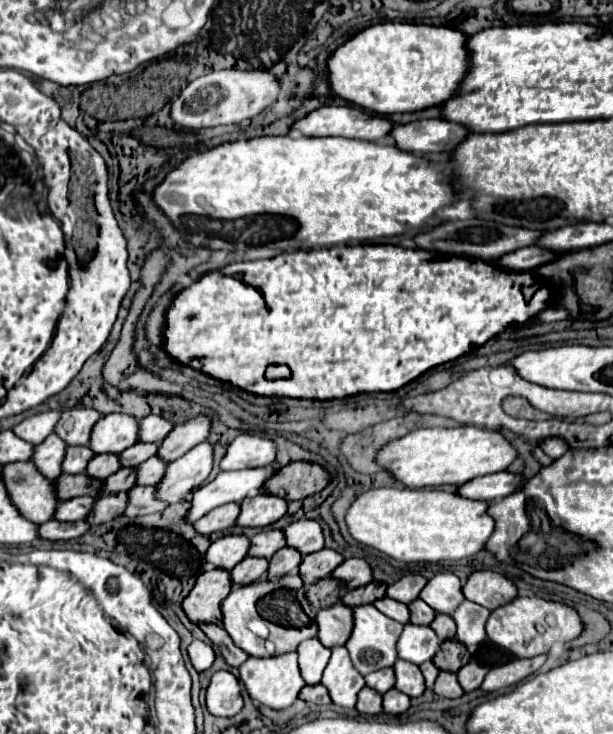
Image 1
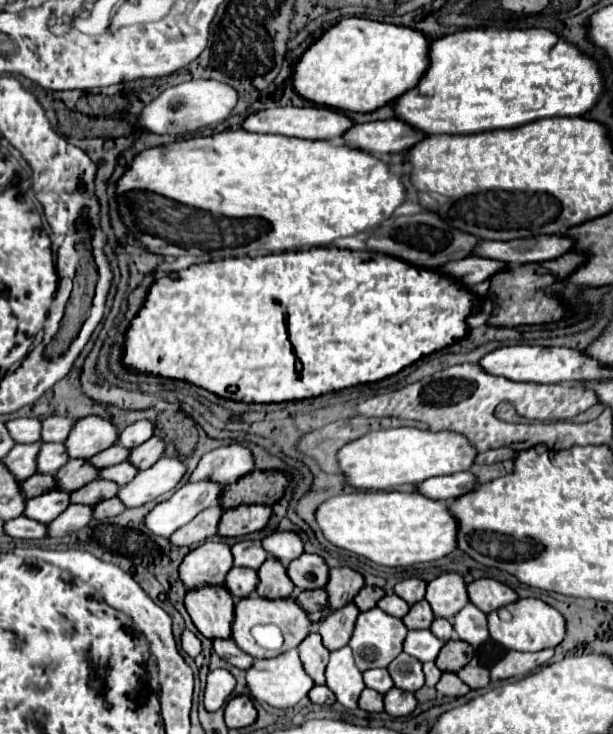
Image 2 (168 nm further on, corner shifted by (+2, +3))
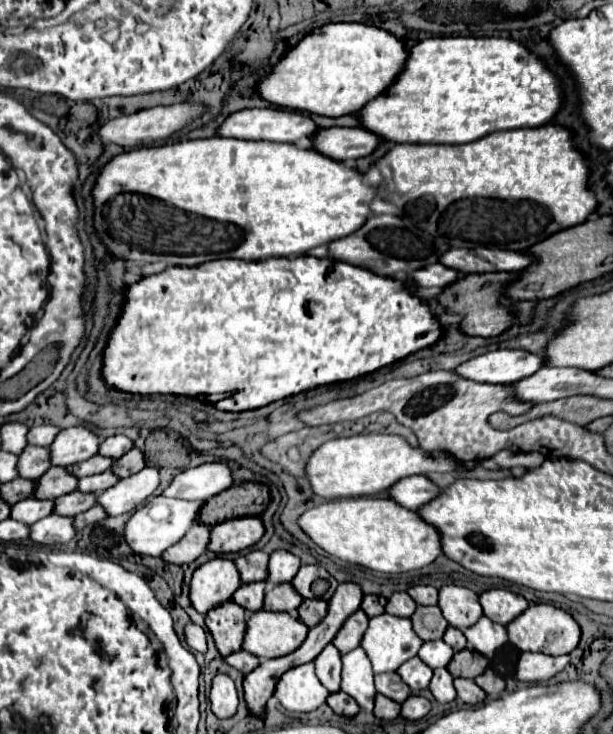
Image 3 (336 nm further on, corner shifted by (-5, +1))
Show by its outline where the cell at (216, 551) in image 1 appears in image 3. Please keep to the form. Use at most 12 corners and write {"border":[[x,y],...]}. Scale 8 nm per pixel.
{"border":[[213,558],[195,570],[191,604],[199,614],[233,598],[235,564]]}

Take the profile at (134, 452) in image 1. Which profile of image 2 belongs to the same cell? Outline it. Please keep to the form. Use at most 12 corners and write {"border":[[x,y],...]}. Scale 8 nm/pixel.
{"border":[[120,444],[96,454],[90,462],[96,468],[114,466],[126,462],[128,448]]}

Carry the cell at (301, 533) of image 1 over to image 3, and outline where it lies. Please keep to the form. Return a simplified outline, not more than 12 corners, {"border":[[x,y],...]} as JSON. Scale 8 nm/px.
{"border":[[285,550],[269,558],[265,582],[287,584],[301,562]]}

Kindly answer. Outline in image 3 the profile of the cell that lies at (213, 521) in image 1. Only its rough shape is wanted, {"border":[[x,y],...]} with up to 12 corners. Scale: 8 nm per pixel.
{"border":[[195,522],[163,552],[169,564],[191,564],[209,542],[211,528]]}

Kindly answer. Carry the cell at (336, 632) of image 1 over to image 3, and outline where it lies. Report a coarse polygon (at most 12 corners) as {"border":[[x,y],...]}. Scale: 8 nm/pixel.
{"border":[[367,614],[347,618],[333,644],[341,654],[355,650],[367,630]]}

